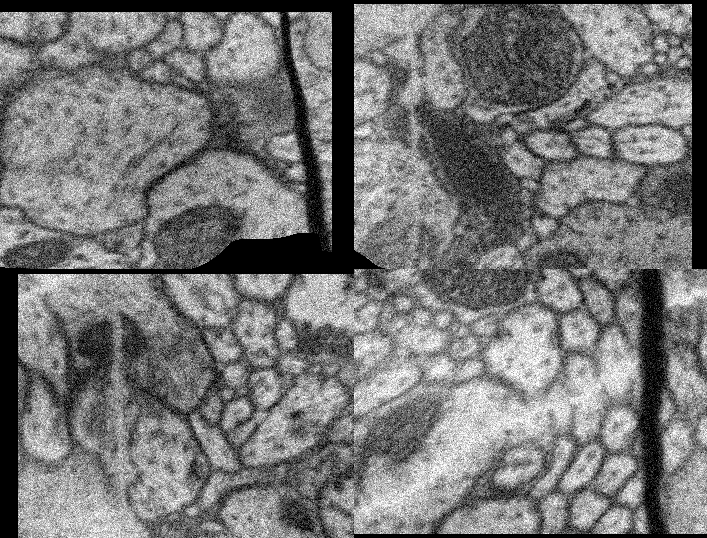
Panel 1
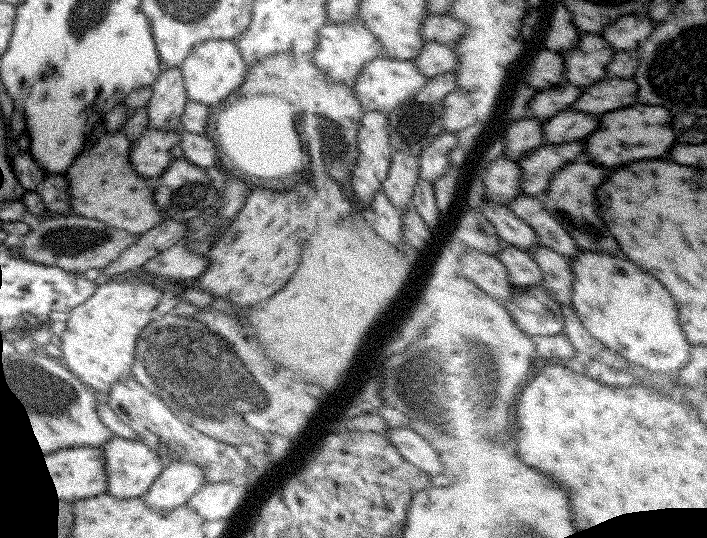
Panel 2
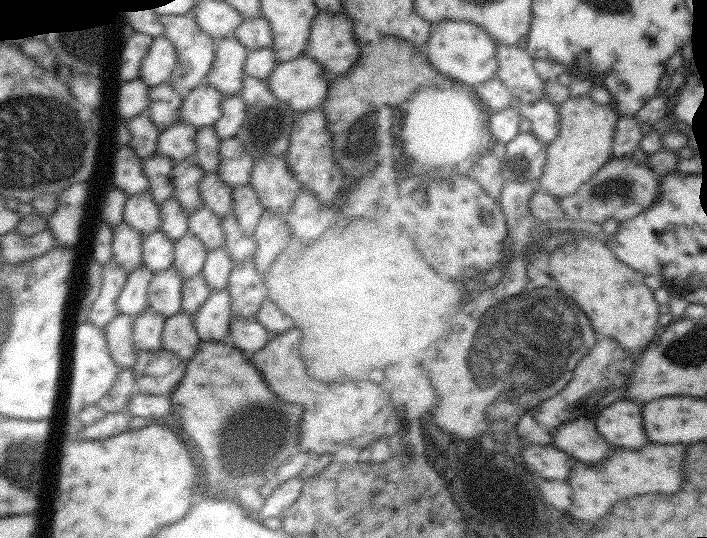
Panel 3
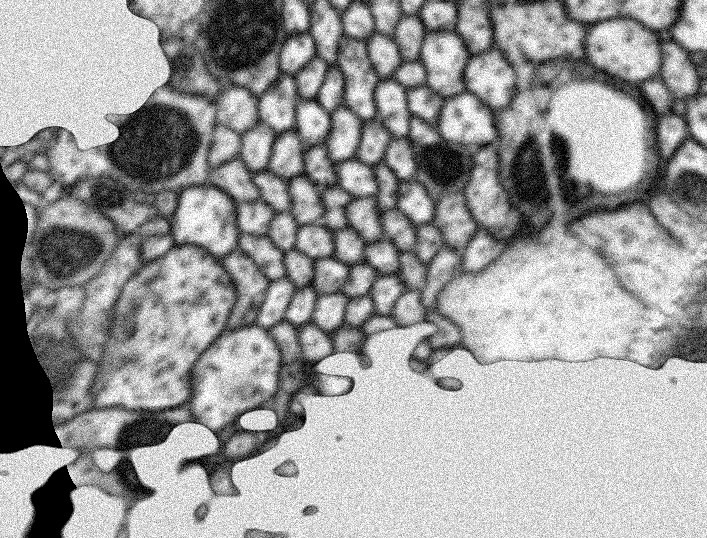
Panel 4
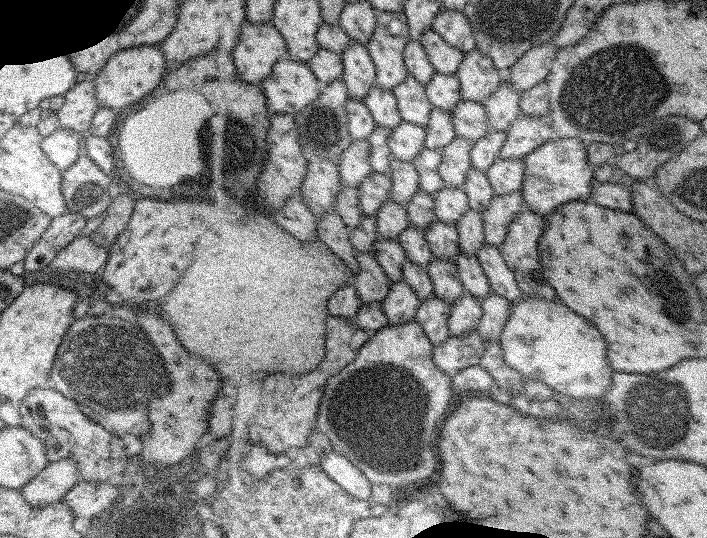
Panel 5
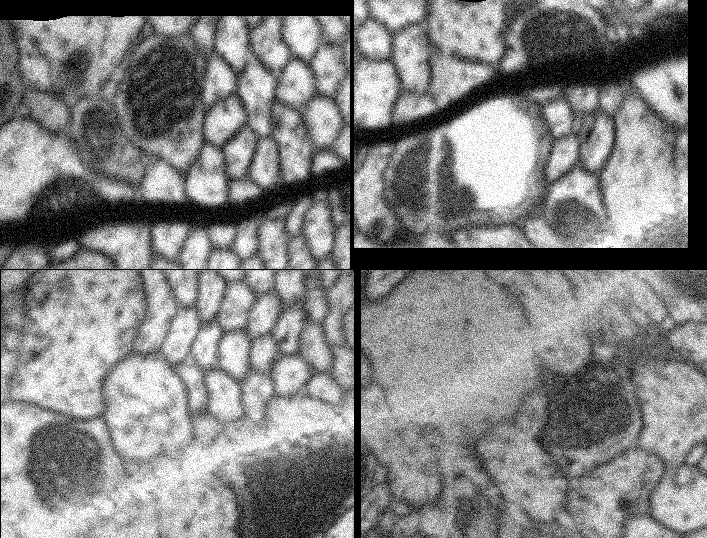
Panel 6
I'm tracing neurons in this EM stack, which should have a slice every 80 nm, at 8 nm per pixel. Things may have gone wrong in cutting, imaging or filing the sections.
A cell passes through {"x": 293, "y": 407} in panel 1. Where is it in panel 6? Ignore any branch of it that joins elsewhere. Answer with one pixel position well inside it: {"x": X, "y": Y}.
{"x": 643, "y": 167}

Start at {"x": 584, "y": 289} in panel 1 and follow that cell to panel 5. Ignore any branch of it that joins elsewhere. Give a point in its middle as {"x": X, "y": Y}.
{"x": 485, "y": 154}

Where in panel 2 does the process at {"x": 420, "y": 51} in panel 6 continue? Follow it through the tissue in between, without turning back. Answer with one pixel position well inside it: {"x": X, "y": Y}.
{"x": 343, "y": 8}

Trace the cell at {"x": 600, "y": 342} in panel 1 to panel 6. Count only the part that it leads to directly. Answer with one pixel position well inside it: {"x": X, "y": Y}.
{"x": 192, "y": 258}

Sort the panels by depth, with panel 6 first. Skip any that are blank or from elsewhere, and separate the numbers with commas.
6, 4, 5, 2, 3, 1

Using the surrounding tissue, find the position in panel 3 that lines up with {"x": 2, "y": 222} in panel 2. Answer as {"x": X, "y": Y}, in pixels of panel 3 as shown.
{"x": 686, "y": 154}

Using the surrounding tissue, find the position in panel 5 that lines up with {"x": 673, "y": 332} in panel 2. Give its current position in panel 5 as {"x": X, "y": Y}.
{"x": 603, "y": 361}

